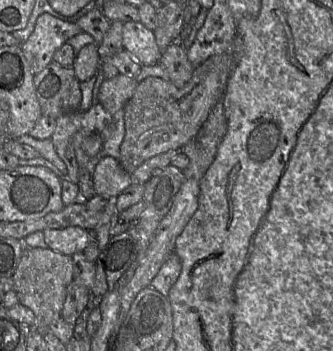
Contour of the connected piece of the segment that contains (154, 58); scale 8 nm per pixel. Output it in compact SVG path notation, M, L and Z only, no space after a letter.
M140 21L123 24L123 46L142 66L160 62L162 51L157 46L154 32Z

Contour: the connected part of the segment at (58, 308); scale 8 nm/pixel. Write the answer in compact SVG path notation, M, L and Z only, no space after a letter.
M25 248L18 267L12 276L13 289L17 293L19 304L31 309L36 317L35 328L42 335L49 332L48 326L62 317L67 287L74 280L72 257L55 252L49 248Z

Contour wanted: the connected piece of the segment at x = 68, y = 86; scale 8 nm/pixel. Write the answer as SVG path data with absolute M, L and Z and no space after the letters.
M51 62L34 75L34 87L42 115L55 118L80 110L80 81L72 67Z

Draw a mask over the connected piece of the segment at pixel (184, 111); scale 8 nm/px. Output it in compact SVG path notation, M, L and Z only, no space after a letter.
M231 52L213 55L194 69L191 79L182 87L176 87L170 80L147 77L136 86L133 96L124 107L125 137L120 147L119 162L132 174L145 161L169 150L184 147L193 139L207 120L216 104L222 101L233 65Z

